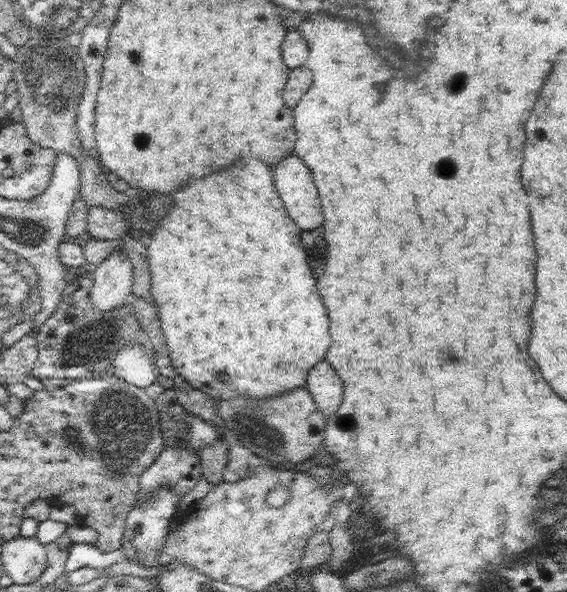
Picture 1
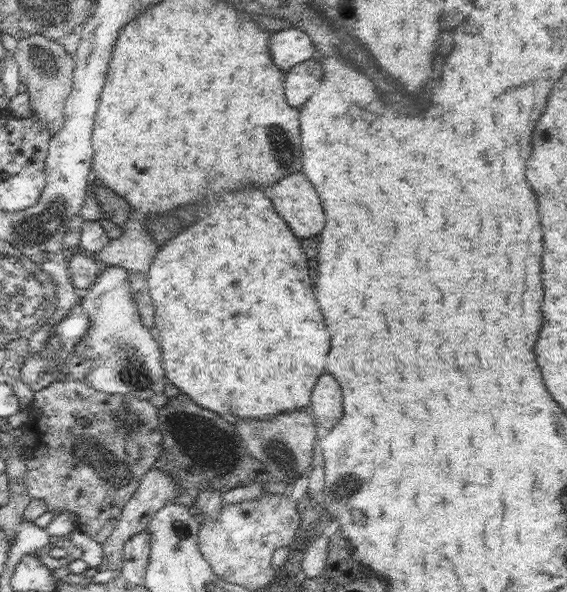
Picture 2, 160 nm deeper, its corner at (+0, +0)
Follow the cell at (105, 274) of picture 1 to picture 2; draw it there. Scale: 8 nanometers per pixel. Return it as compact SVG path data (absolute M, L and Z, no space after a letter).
M103 265L94 284L82 292L82 309L90 319L88 330L76 345L75 354L90 361L90 372L85 382L90 388L106 394L130 394L140 400L149 400L160 394L167 385L163 358L156 330L148 328L140 320L139 308L133 300L129 271L121 266Z

